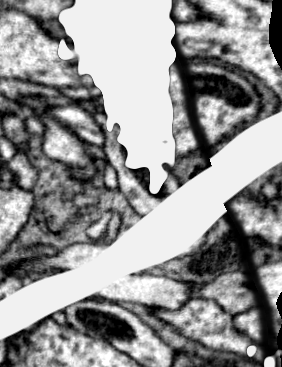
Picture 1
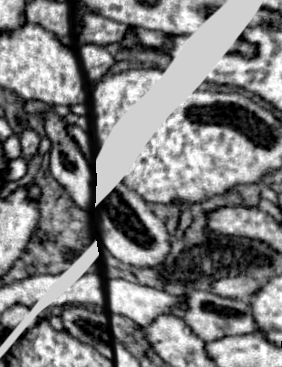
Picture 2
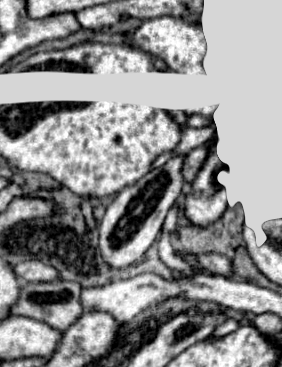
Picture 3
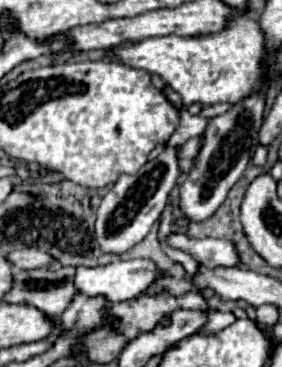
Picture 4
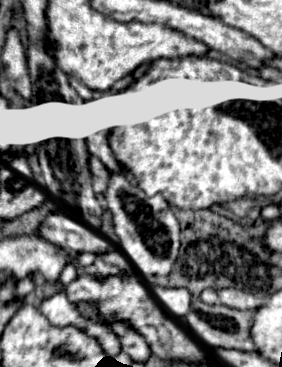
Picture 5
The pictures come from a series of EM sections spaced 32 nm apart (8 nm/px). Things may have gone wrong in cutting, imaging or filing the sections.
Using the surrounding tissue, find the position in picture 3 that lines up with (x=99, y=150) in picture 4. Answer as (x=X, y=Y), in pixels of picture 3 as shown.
(x=100, y=159)

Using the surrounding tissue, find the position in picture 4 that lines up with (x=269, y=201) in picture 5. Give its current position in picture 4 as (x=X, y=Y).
(x=12, y=164)

